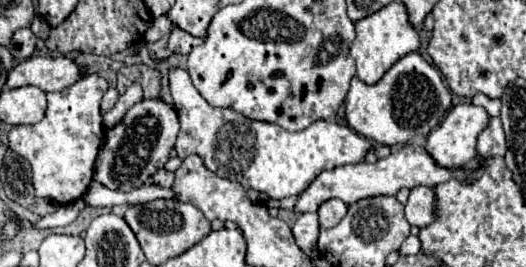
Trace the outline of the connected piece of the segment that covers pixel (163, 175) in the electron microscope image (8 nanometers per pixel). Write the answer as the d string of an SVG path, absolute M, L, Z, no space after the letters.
M160 168L154 176L152 176L152 182L158 184L158 186L164 186L164 188L170 188L174 184L174 174L168 172L166 168Z

